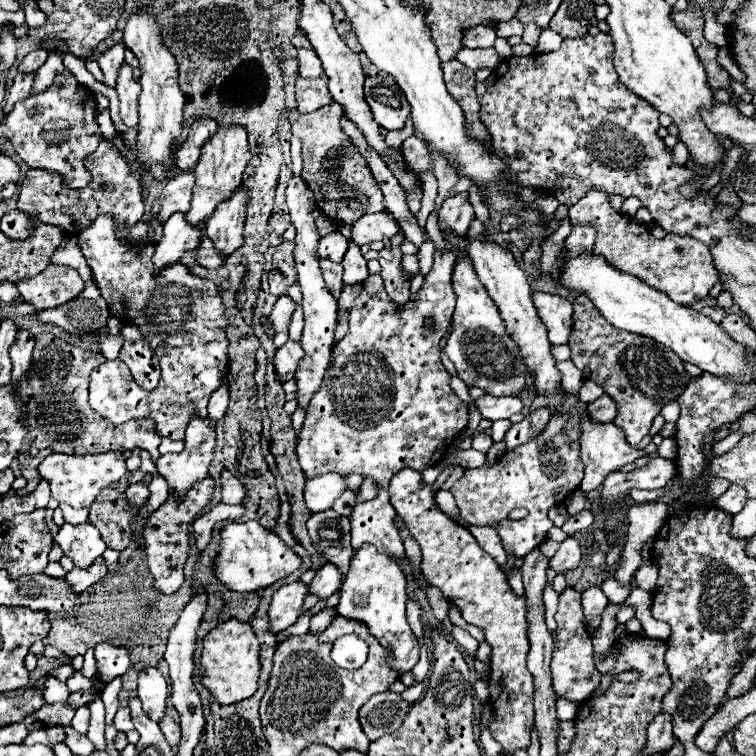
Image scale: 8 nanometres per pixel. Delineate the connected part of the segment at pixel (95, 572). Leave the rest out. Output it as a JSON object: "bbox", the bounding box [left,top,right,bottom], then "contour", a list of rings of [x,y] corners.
{"bbox":[66,556,108,594],"contour":[[[100,556],[96,562],[92,562],[88,568],[74,568],[66,574],[66,582],[70,584],[72,592],[80,594],[84,592],[88,586],[96,584],[100,578],[104,578],[108,572],[108,566],[104,562],[104,558]]]}

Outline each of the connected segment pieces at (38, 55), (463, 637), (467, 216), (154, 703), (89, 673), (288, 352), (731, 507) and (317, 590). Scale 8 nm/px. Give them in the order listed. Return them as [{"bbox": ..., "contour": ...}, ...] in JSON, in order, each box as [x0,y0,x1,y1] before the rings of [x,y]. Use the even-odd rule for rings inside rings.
[{"bbox":[18,50,48,74],"contour":[[[34,50],[22,62],[18,62],[18,72],[24,72],[24,74],[36,72],[46,62],[46,58],[48,58],[46,50]]]},{"bbox":[452,626,478,656],"contour":[[[454,626],[454,628],[452,628],[452,638],[454,638],[454,640],[456,640],[456,642],[458,642],[470,656],[476,654],[476,650],[478,650],[478,642],[476,642],[466,630]]]},{"bbox":[438,194,474,240],"contour":[[[456,194],[442,202],[438,210],[438,228],[446,240],[446,232],[454,232],[464,238],[468,224],[474,220],[474,208],[468,202],[466,194]]]},{"bbox":[138,666,168,722],"contour":[[[146,666],[138,674],[138,696],[142,700],[144,712],[160,722],[164,718],[166,700],[168,700],[168,684],[166,678],[160,674],[160,670]]]},{"bbox":[80,652,96,678],"contour":[[[86,652],[84,654],[84,666],[82,666],[80,672],[86,678],[92,678],[96,674],[96,658],[94,658],[94,652]]]},{"bbox":[274,340,304,382],"contour":[[[288,340],[280,350],[276,350],[274,368],[276,368],[276,376],[280,382],[294,378],[294,372],[298,368],[298,362],[302,356],[304,356],[304,350],[302,350],[300,342],[292,342],[292,340]]]},{"bbox":[714,484,746,516],"contour":[[[732,484],[714,504],[716,504],[716,508],[720,508],[722,512],[734,516],[734,514],[738,514],[738,512],[744,508],[744,504],[746,504],[746,490],[744,490],[742,486]]]},{"bbox":[308,564,340,600],"contour":[[[324,564],[316,572],[314,580],[310,582],[308,592],[318,596],[320,600],[326,600],[328,596],[332,596],[338,590],[338,584],[340,584],[340,572],[336,572],[336,568],[332,568],[332,564]]]}]

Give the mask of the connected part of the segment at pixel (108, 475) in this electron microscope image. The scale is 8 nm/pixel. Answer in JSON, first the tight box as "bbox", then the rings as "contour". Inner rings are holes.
{"bbox":[38,452,126,510],"contour":[[[106,452],[106,454],[94,454],[94,456],[82,456],[82,458],[66,456],[66,454],[52,454],[40,462],[38,472],[44,480],[50,482],[52,498],[56,498],[58,502],[66,502],[72,508],[80,510],[80,508],[90,508],[90,504],[94,502],[94,498],[104,486],[118,482],[126,474],[126,460],[120,452]]]}

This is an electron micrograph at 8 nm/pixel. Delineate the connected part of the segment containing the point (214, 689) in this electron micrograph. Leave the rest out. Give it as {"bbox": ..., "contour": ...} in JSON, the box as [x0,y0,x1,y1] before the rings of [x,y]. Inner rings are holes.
{"bbox":[200,618,260,704],"contour":[[[236,618],[218,624],[204,638],[204,648],[200,656],[200,682],[220,704],[236,704],[258,690],[260,674],[260,646],[252,632],[252,626]]]}

